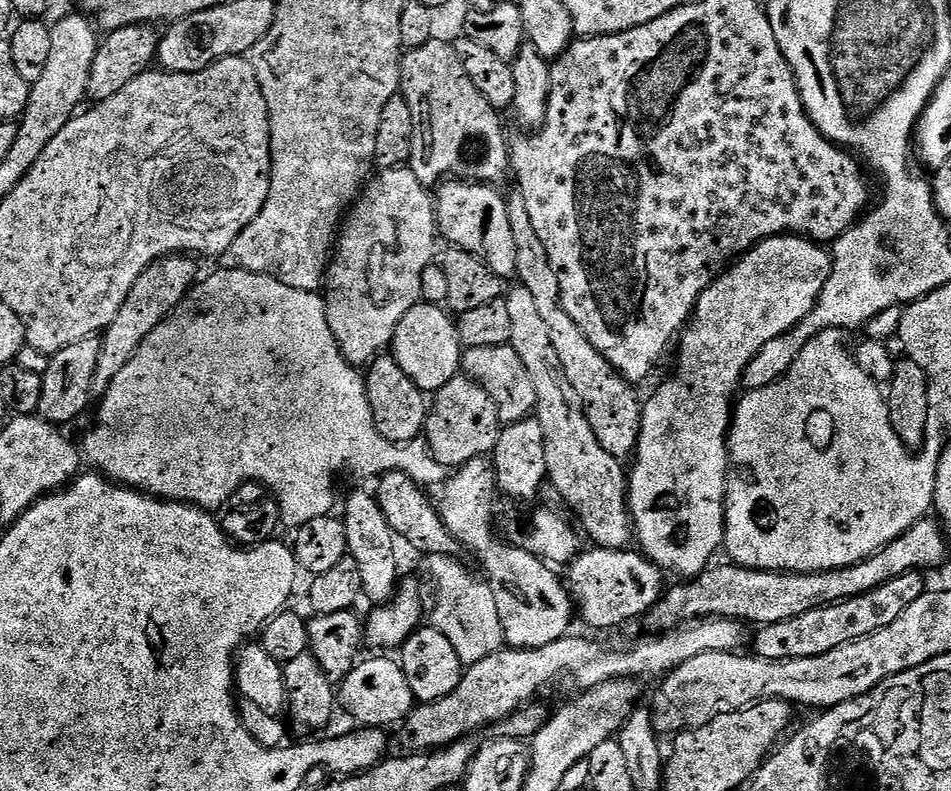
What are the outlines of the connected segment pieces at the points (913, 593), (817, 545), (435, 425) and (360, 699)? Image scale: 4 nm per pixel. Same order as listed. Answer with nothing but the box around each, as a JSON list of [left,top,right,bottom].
[[755,570,926,660],[723,334,935,572],[422,374,501,470],[338,654,416,727]]

